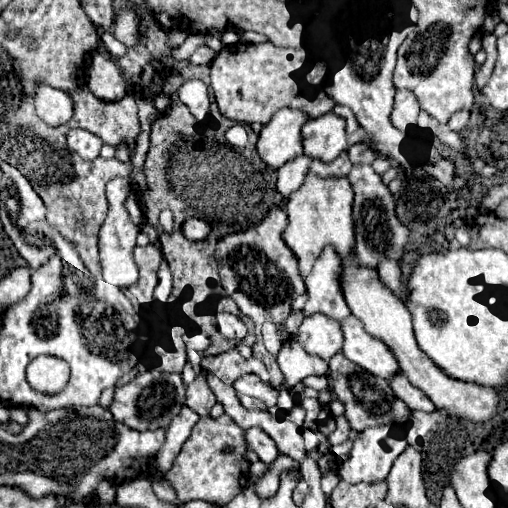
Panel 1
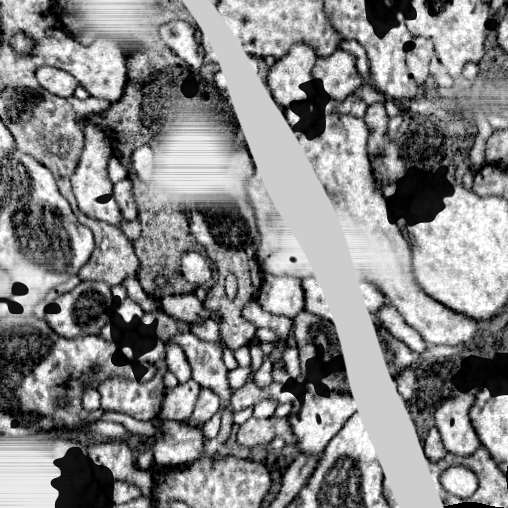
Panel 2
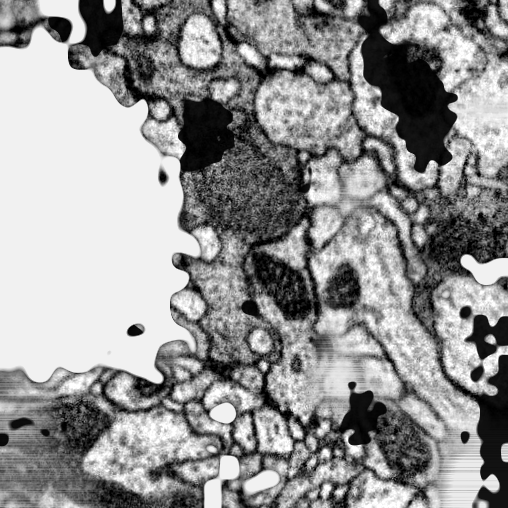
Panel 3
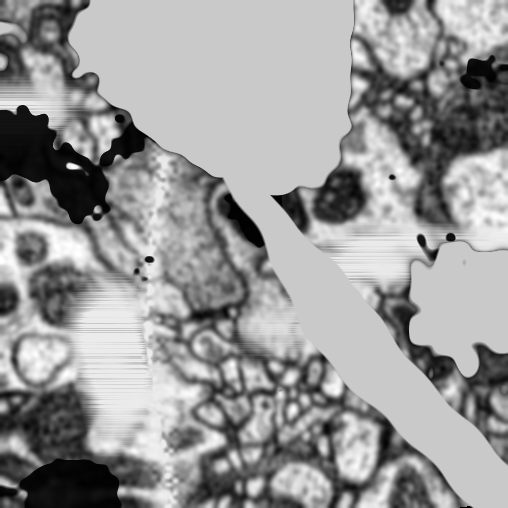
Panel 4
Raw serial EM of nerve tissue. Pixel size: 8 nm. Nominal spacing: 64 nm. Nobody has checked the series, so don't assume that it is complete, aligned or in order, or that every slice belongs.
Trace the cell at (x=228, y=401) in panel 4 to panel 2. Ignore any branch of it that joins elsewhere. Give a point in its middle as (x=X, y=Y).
(x=179, y=404)

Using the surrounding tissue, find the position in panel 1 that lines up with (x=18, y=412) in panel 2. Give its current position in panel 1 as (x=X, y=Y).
(x=94, y=505)

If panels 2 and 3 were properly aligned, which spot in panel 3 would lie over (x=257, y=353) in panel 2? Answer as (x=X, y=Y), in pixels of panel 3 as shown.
(x=322, y=430)

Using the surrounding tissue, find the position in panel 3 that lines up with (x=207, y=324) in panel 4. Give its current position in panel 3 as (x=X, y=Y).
(x=230, y=373)

